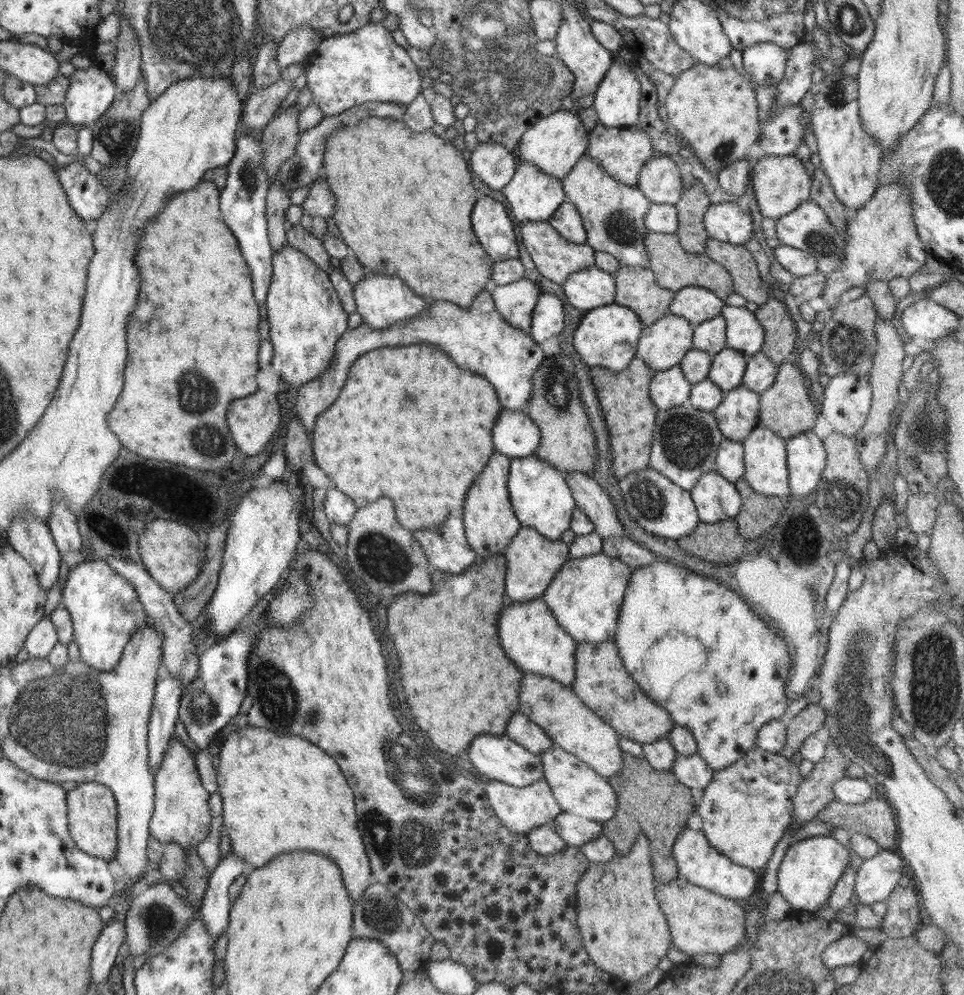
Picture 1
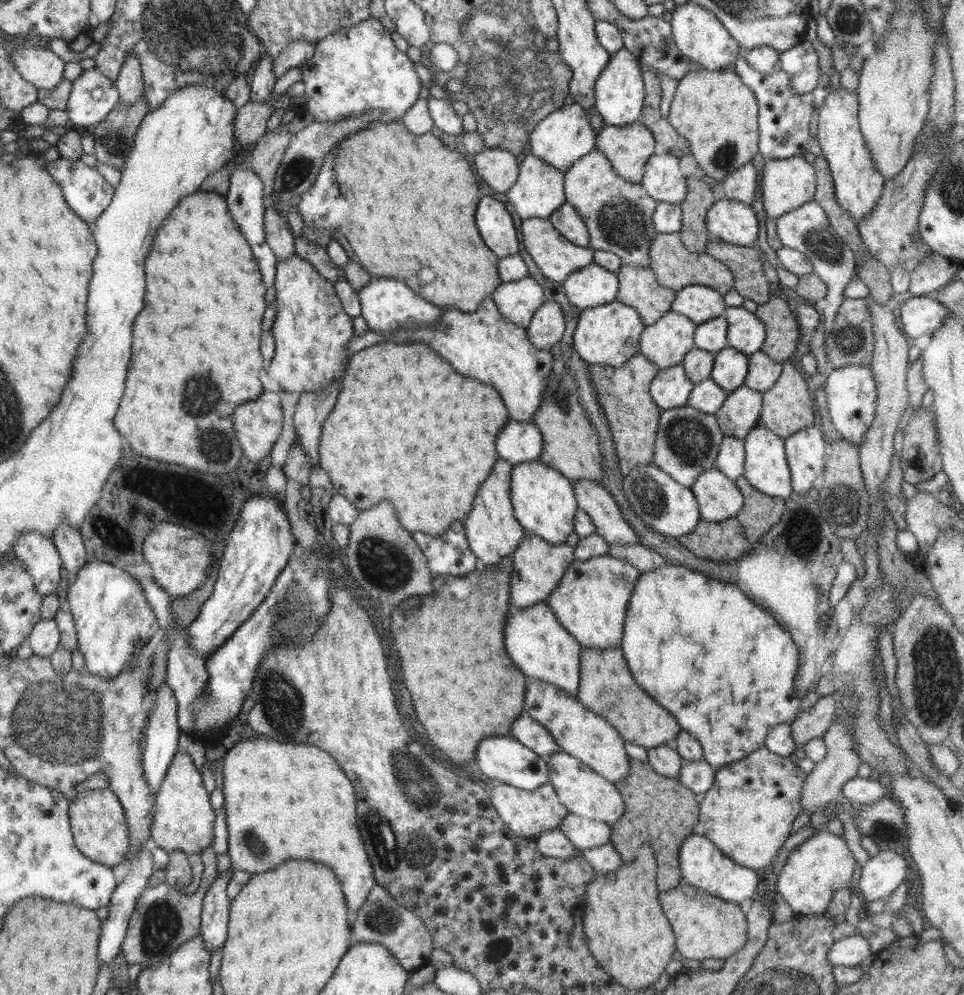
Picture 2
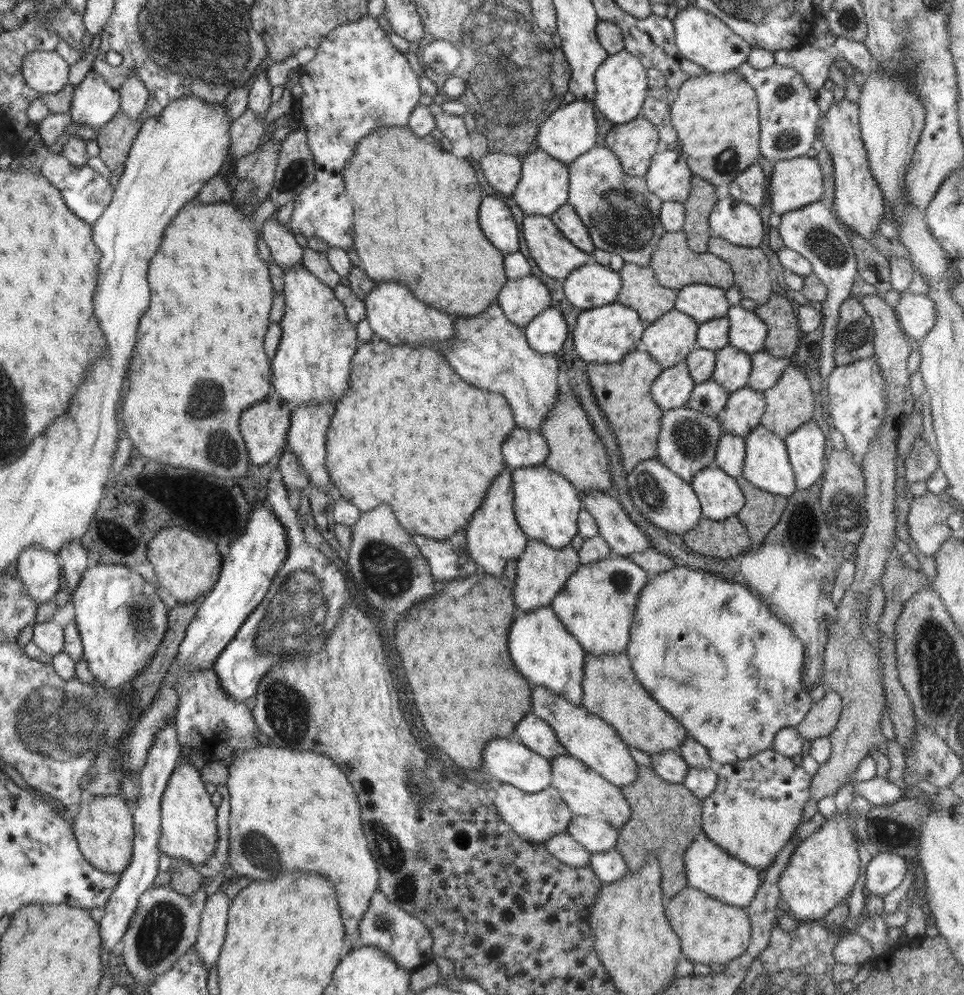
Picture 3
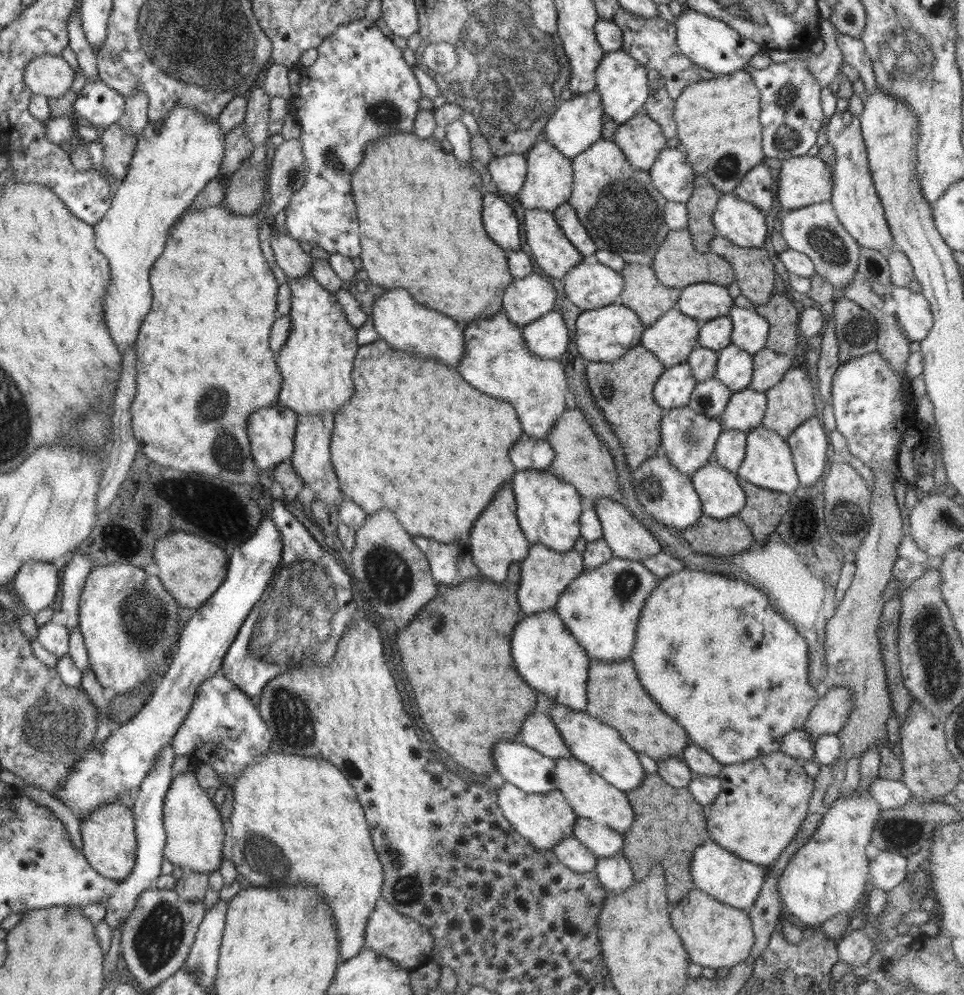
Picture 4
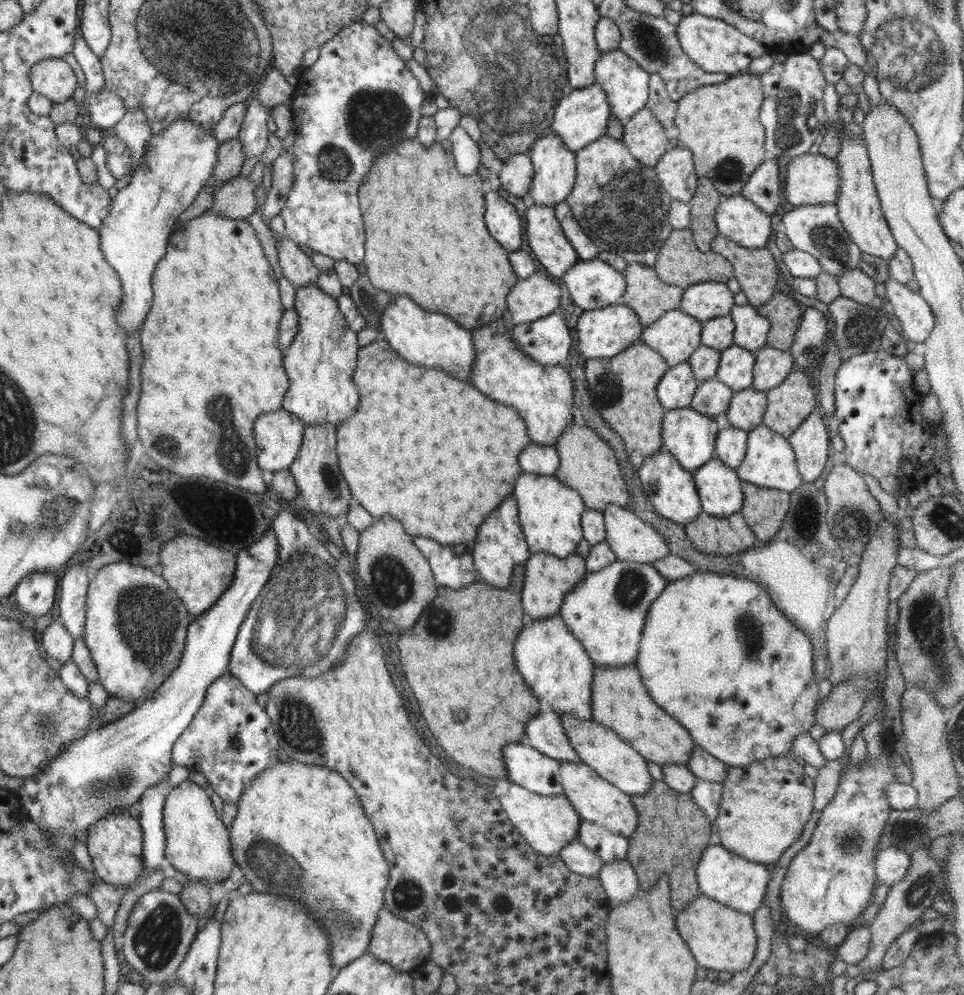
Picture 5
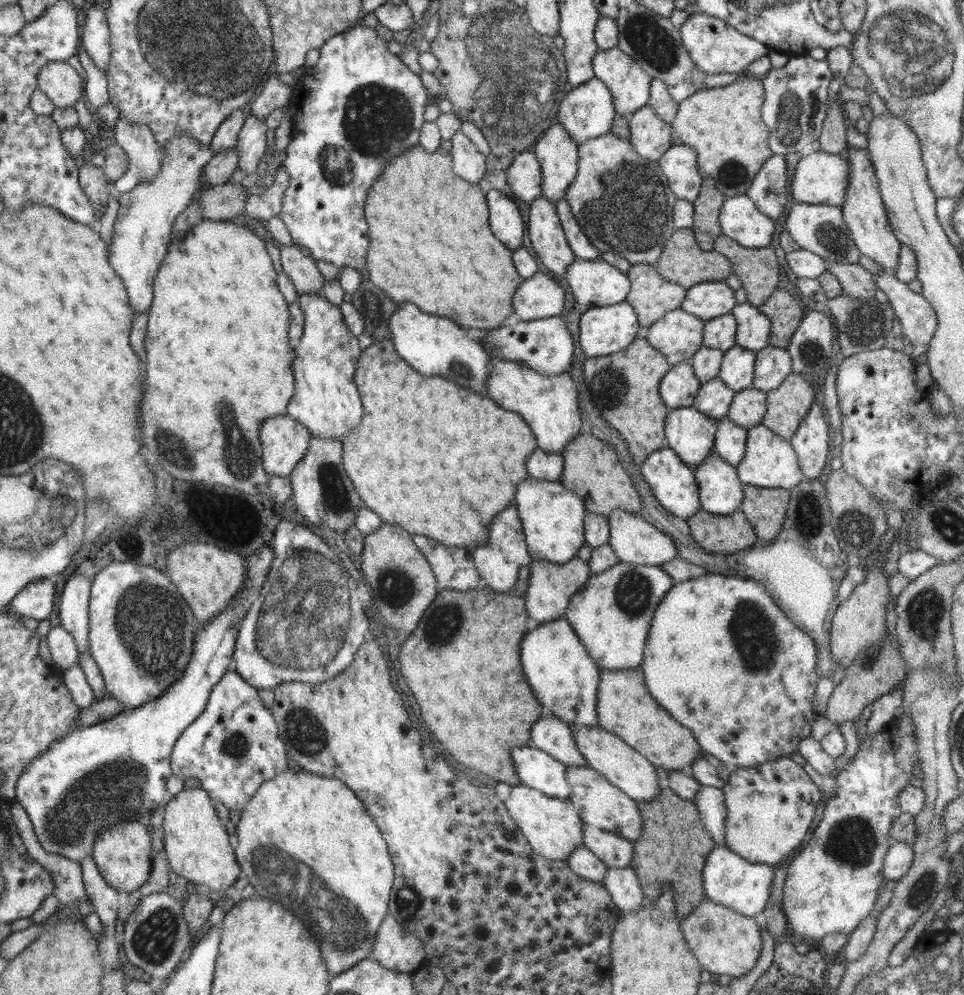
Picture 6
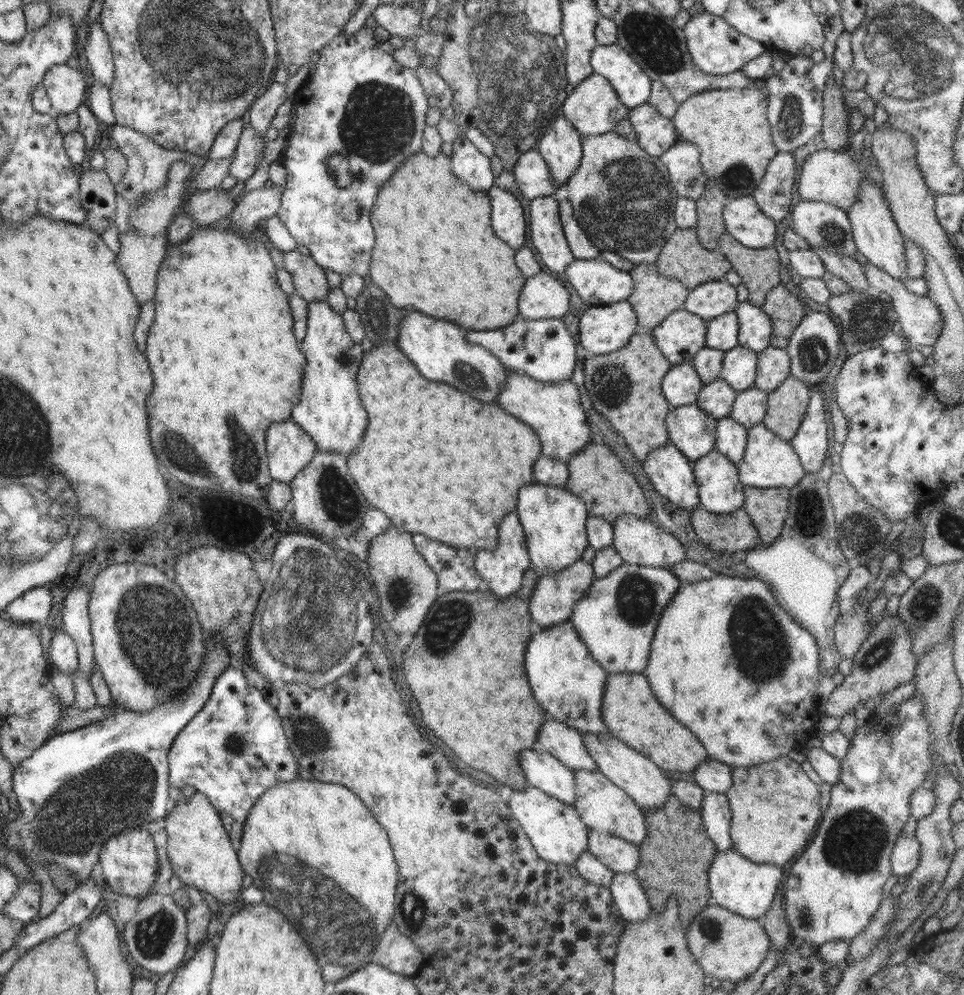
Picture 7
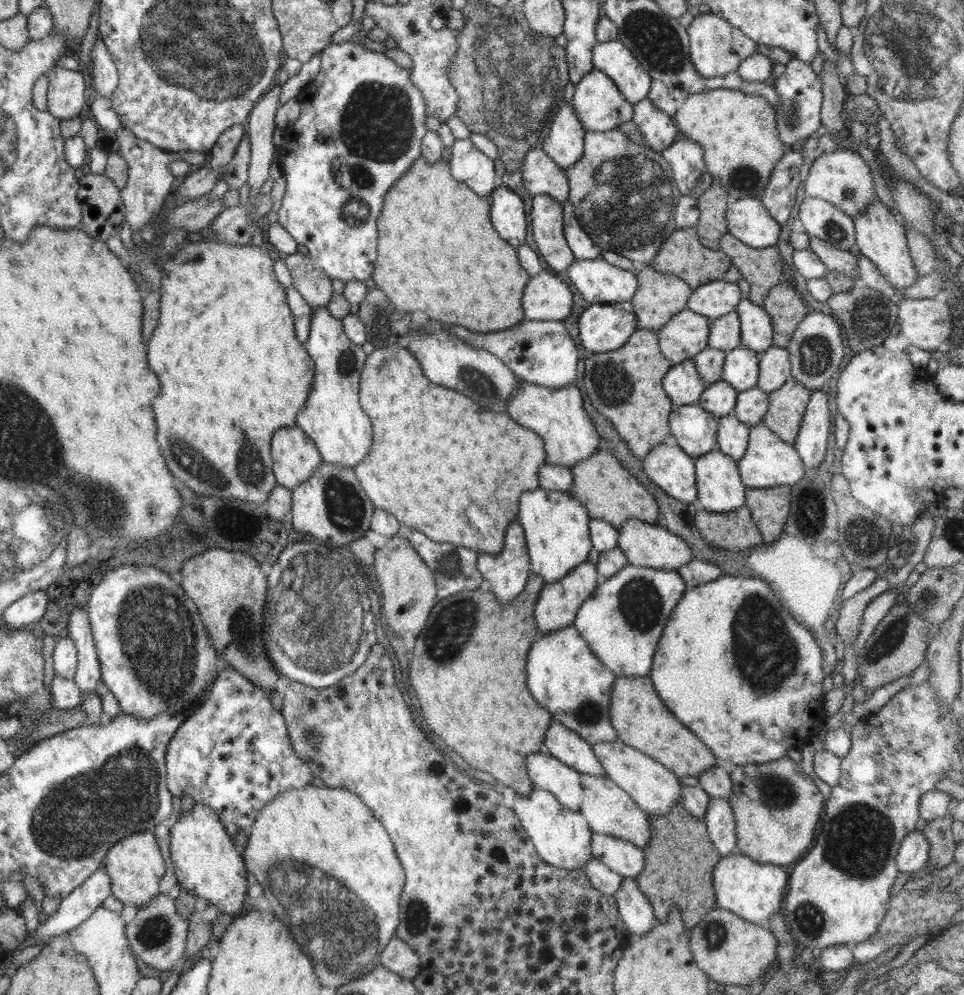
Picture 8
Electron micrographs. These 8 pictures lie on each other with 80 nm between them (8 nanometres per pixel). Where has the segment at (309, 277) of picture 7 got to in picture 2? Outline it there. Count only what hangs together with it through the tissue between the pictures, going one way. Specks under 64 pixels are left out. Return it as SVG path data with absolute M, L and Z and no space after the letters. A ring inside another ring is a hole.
M274 205L265 209L264 236L277 260L288 258L295 254L293 234L282 212L278 212Z

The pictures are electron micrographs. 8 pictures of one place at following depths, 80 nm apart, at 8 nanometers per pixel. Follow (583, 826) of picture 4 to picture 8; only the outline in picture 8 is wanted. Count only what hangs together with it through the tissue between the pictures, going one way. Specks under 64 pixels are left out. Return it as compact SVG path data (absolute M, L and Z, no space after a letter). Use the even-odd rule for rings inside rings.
M593 833L592 856L623 877L636 878L644 870L643 850L612 835Z

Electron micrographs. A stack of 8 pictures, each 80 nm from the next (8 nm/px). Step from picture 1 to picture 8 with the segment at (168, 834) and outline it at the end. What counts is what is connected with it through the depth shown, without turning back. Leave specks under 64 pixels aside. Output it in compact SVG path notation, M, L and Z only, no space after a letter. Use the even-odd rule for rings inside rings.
M195 803L170 827L170 857L174 862L177 882L183 890L205 898L213 911L237 916L242 912L249 886L243 857L234 848L235 843L226 833L218 813L202 803Z

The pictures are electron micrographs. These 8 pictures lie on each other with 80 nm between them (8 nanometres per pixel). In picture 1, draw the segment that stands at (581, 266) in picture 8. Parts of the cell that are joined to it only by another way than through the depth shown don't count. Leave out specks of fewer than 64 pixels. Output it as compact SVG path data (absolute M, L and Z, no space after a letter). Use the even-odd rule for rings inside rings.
M595 265L570 274L562 288L568 302L585 312L615 302L613 274L600 270Z

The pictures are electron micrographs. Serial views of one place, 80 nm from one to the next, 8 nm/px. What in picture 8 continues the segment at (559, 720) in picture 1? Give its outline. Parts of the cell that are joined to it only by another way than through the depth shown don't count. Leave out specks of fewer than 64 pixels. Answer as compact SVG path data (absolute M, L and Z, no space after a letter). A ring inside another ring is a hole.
M619 739L612 742L597 742L591 747L602 764L606 776L625 790L642 810L647 813L665 815L674 805L681 802L682 784L678 781L678 776L672 770L662 766L661 762L650 758L650 755L624 744Z

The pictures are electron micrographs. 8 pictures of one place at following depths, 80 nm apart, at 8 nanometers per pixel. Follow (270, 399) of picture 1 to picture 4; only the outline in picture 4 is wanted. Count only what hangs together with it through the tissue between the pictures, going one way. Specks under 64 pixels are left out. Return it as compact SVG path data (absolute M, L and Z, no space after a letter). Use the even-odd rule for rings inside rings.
M280 401L249 414L246 432L259 469L274 469L279 462L291 458L297 415Z

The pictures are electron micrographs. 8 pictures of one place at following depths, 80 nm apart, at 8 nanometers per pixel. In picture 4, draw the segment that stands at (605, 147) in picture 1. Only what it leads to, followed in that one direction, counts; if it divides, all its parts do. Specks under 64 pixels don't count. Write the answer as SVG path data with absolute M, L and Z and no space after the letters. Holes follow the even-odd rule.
M635 115L624 122L611 138L636 170L649 171L668 141L661 127L648 115Z

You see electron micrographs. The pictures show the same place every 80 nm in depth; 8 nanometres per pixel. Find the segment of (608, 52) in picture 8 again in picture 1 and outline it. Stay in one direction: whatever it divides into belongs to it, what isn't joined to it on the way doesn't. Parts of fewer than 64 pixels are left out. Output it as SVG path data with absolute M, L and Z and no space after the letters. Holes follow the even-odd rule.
M624 46L614 54L612 66L596 89L594 110L598 121L607 128L626 128L637 125L640 115L640 98L642 88L637 76L630 70L630 62L636 61L636 56Z

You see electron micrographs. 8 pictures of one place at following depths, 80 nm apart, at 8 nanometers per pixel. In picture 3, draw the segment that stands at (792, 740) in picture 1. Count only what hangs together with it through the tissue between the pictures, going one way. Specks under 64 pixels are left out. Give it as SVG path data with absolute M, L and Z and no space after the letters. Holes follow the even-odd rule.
M835 690L825 692L824 697L813 704L804 720L795 727L803 740L808 743L826 737L840 720L842 708L841 696Z

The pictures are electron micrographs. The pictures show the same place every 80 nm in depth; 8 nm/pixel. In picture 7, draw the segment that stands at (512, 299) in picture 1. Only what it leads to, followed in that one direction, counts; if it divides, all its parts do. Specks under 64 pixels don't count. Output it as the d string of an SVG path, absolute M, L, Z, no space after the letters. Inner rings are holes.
M544 271L527 277L518 301L519 313L526 319L561 319L570 306L570 293L556 276Z

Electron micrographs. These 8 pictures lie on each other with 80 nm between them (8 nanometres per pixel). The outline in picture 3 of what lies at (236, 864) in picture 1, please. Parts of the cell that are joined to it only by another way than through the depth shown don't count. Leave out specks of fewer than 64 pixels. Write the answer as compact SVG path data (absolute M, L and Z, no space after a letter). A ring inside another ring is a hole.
M218 890L205 900L197 941L194 946L206 972L217 964L225 941L227 918L231 900Z

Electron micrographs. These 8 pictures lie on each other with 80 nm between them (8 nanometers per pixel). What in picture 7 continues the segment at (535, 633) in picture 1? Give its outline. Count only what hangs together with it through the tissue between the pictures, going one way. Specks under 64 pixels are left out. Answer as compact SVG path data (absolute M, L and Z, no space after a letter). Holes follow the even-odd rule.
M569 620L533 634L525 652L528 684L546 712L580 733L610 733L602 718L603 690L609 672L594 660Z

